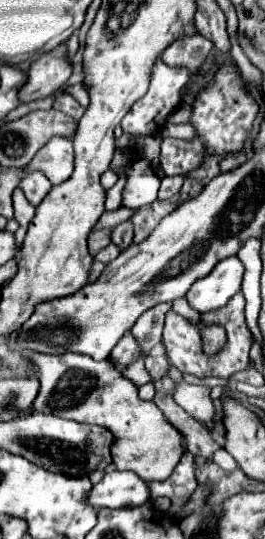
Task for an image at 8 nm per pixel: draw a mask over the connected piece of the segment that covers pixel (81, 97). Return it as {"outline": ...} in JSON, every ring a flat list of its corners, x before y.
{"outline":[[74,84,74,86,66,88,64,94,72,94,78,100,78,104,82,104,84,108,88,108,88,104,90,104,90,98,88,98,88,92,86,92,84,84]]}

